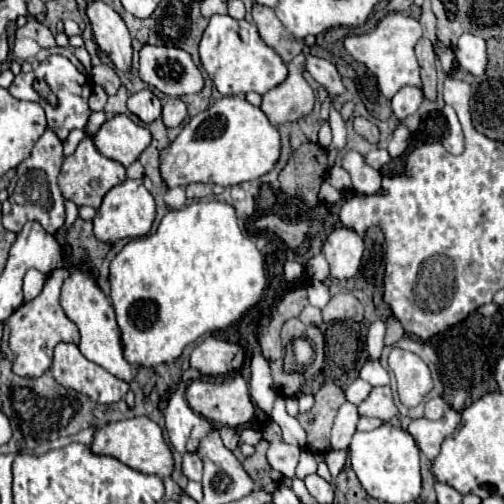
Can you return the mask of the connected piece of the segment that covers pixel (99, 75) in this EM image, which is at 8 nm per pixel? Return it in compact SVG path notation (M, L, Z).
M109 64L93 66L93 70L91 70L91 80L93 80L97 86L101 86L109 96L115 94L115 92L119 90L119 86L121 86L121 80L119 80L115 68L109 66Z

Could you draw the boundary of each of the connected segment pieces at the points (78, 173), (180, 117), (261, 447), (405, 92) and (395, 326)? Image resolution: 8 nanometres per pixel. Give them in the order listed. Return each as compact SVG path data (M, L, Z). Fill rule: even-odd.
M83 138L83 140L79 142L77 150L75 150L71 156L67 156L65 162L63 162L63 166L61 166L59 188L61 188L65 200L73 200L77 206L89 204L89 206L93 206L93 208L99 208L103 196L105 196L113 186L117 186L117 184L121 184L121 182L125 182L125 180L127 180L125 168L123 168L119 162L115 162L115 160L99 154L91 138Z
M167 98L167 102L163 104L163 122L167 128L175 128L179 126L187 116L187 108L181 102L181 98Z
M261 440L255 446L255 454L251 458L243 460L243 466L257 486L261 486L263 490L275 490L279 486L279 474L275 474L275 470L269 466L269 462L265 458L267 448L269 448L269 442Z
M411 86L401 88L391 100L395 118L405 120L409 114L415 114L421 102L423 102L423 92L419 88L411 88Z
M393 316L391 318L387 318L387 336L385 336L385 344L387 346L393 346L395 342L399 342L403 336L405 336L405 332L403 332L403 328L401 328L401 324L399 324L399 320L395 320Z

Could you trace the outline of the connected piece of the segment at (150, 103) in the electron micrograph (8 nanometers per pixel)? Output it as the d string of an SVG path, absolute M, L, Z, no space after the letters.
M141 90L131 94L127 100L127 108L143 122L153 122L161 116L161 102L151 90Z

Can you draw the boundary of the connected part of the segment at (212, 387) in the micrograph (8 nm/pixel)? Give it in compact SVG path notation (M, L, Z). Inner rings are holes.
M239 372L235 376L227 376L223 382L193 380L185 396L197 414L223 426L243 426L255 414L247 380Z

